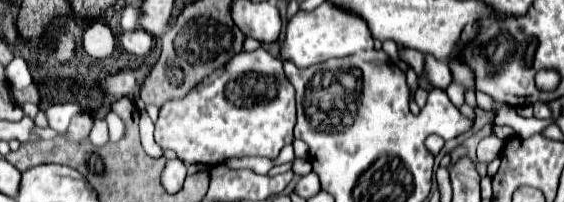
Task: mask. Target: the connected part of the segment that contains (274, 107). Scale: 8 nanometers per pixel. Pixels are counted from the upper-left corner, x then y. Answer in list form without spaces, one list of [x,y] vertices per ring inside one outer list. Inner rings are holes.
[[[258,48],[252,52],[246,50],[238,52],[238,56],[232,56],[224,68],[206,76],[206,80],[200,80],[194,92],[190,92],[184,98],[168,100],[168,104],[162,104],[158,120],[154,124],[156,126],[154,140],[162,148],[174,150],[178,158],[202,166],[216,166],[228,158],[242,158],[242,156],[264,156],[276,160],[280,150],[294,140],[292,136],[294,124],[296,124],[294,88],[284,76],[282,60],[272,58],[264,48]]]

